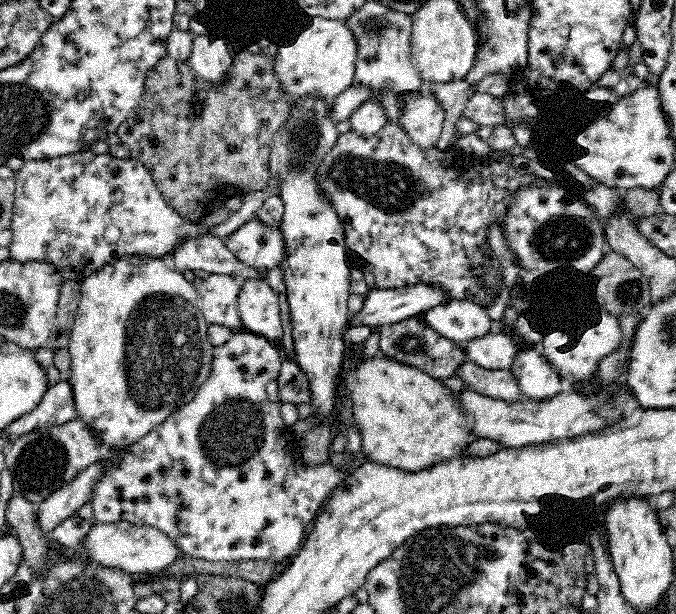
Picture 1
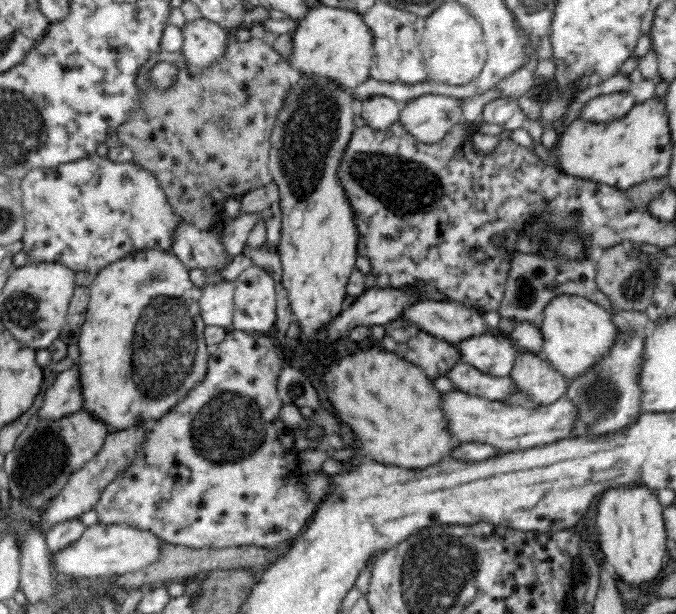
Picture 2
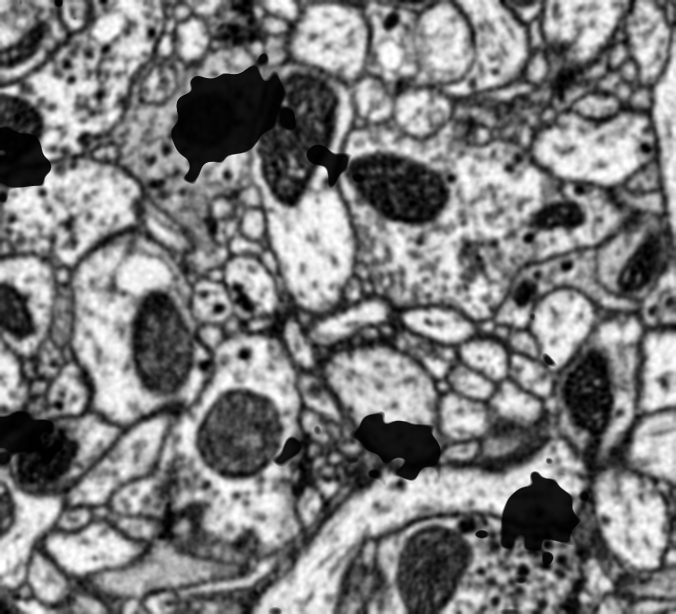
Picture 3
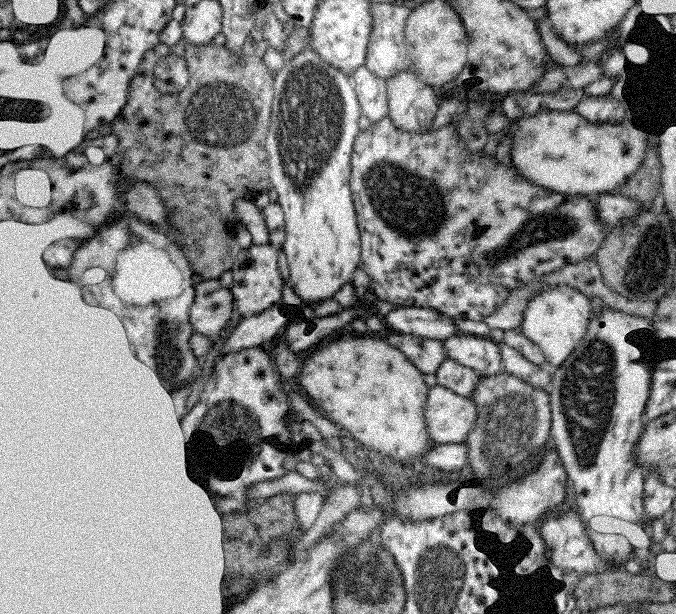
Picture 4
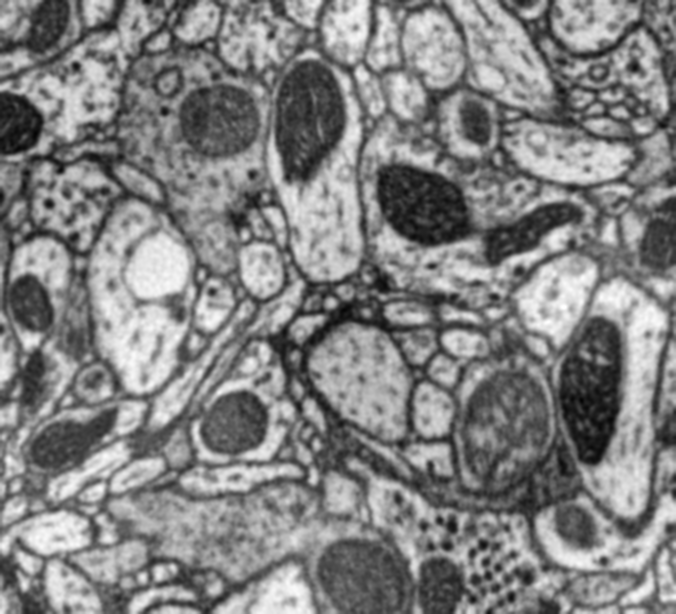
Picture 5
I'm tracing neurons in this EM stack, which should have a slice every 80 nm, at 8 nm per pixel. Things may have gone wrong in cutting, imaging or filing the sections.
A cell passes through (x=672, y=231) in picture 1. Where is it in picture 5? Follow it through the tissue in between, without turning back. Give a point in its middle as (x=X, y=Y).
(x=439, y=229)

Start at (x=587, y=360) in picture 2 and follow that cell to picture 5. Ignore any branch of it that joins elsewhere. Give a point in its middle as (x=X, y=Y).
(x=553, y=300)

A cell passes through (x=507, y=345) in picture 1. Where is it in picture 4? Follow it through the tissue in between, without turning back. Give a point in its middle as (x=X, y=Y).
(x=481, y=354)

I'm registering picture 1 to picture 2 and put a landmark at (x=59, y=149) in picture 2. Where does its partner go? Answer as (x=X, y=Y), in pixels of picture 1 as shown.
(x=56, y=143)

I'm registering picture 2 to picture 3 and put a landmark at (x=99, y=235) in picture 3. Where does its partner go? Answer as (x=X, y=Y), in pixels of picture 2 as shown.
(x=119, y=242)

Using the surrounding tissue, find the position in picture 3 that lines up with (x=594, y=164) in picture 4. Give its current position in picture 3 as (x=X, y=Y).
(x=594, y=159)

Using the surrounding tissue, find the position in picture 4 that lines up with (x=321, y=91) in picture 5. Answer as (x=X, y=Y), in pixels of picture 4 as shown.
(x=323, y=88)

